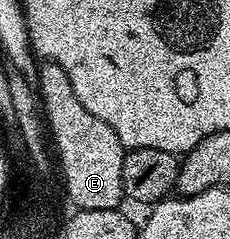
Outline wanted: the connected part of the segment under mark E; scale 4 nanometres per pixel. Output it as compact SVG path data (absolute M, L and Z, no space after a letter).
M40 62L37 77L38 102L45 120L58 135L71 195L74 195L75 202L85 207L110 207L119 199L119 169L125 154L123 142L117 133L113 133L113 129L109 129L109 125L105 125L105 121L101 121L101 117L93 117L93 113L77 101L77 93L73 93L73 85L61 65Z

